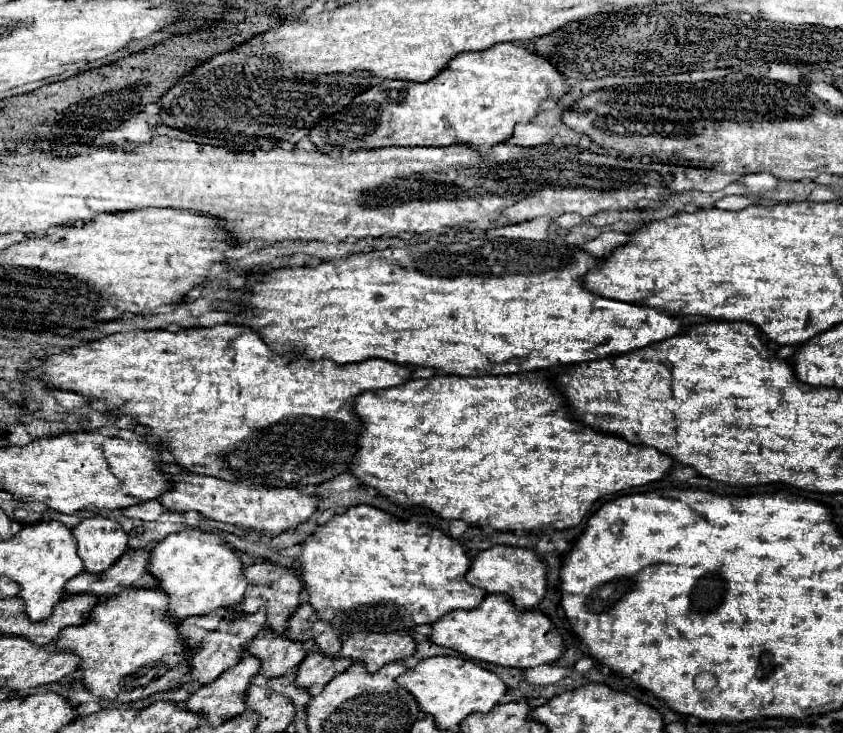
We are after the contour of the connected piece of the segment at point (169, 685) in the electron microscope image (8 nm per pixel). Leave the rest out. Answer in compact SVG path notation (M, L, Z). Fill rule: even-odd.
M124 589L116 597L102 599L92 609L88 623L66 627L56 639L58 651L72 651L80 657L84 687L108 701L132 703L158 691L176 689L184 683L190 665L188 649L178 637L178 621L168 617L168 595L160 589Z

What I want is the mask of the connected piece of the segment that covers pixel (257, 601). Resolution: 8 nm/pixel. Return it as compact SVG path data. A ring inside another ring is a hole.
M258 561L250 567L244 569L244 577L248 579L248 587L256 587L256 589L248 589L248 593L244 593L244 601L240 605L234 605L232 611L234 613L256 613L258 609L266 609L266 617L268 617L268 627L274 633L284 633L286 627L278 627L276 621L288 621L288 617L296 611L296 607L300 605L300 595L302 595L302 583L300 577L280 565L268 563L268 561Z

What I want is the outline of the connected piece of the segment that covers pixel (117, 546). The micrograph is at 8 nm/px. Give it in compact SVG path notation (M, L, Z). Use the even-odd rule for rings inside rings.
M88 517L84 519L82 523L78 523L74 529L72 529L72 535L74 539L78 541L78 555L80 559L84 561L84 571L86 573L104 573L110 565L114 565L122 555L124 551L128 549L128 537L126 533L122 531L122 527L116 523L116 521L110 521L106 517Z

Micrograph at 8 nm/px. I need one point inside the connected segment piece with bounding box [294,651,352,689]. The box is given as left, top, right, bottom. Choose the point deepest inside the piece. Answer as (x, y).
(317, 669)

